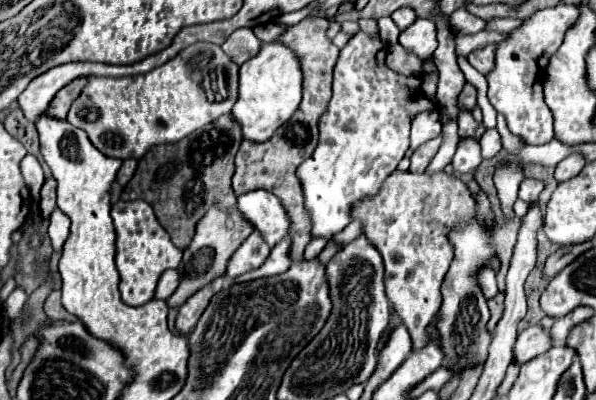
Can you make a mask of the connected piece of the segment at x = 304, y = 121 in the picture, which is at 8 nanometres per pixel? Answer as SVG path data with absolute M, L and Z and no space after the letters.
M309 16L295 26L289 26L277 38L279 44L283 44L295 52L295 56L301 64L303 102L297 108L297 112L293 114L293 118L289 122L285 122L285 126L281 126L281 130L277 130L277 134L273 134L273 138L269 138L269 142L263 142L261 146L257 146L253 142L243 140L241 148L235 156L233 192L237 196L261 188L261 190L275 194L281 200L281 204L289 216L289 224L291 224L289 226L289 238L291 238L289 258L293 262L299 262L303 258L303 250L311 242L309 218L305 218L305 210L301 210L303 194L301 194L301 184L295 176L295 168L299 166L299 162L309 158L317 146L317 122L319 122L319 116L325 112L325 106L329 104L329 98L333 92L333 88L331 88L333 86L333 66L335 66L335 60L339 54L339 48L335 48L331 44L331 40L325 36L327 26L329 26L327 18Z

